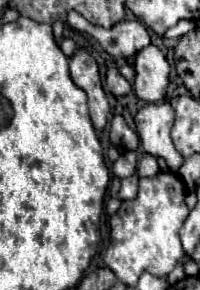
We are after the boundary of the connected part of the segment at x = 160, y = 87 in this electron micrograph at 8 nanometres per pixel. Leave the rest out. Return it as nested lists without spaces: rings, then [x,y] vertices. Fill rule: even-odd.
[[[148,45],[136,53],[134,91],[146,103],[164,101],[170,85],[170,63],[156,45]]]

